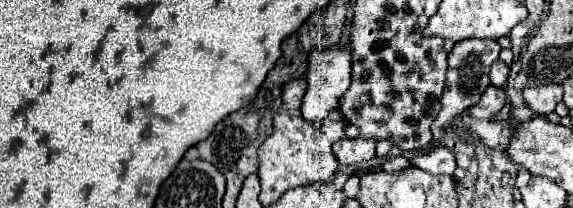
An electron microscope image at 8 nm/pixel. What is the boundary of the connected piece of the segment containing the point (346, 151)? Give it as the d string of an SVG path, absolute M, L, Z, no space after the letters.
M345 137L343 141L337 141L333 145L333 153L343 165L353 165L353 163L363 163L375 157L375 147L377 141L367 141L365 137L349 139Z

